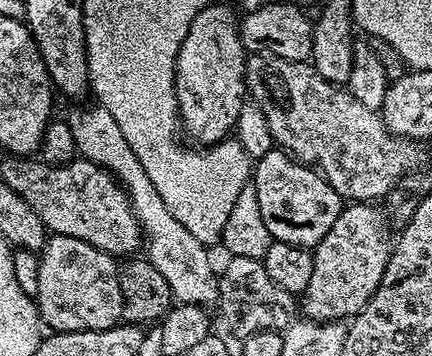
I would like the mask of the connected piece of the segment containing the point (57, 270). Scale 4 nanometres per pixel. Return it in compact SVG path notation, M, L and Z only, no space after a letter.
M60 233L48 236L38 254L37 308L44 326L56 333L101 331L120 324L123 296L116 258L81 239Z

